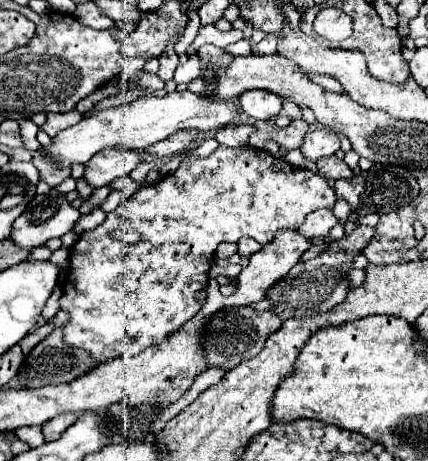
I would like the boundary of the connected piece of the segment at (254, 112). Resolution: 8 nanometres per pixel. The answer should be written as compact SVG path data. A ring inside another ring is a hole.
M244 92L240 96L240 108L242 112L252 118L252 120L270 120L272 116L276 116L282 108L282 98L274 96L272 92Z

